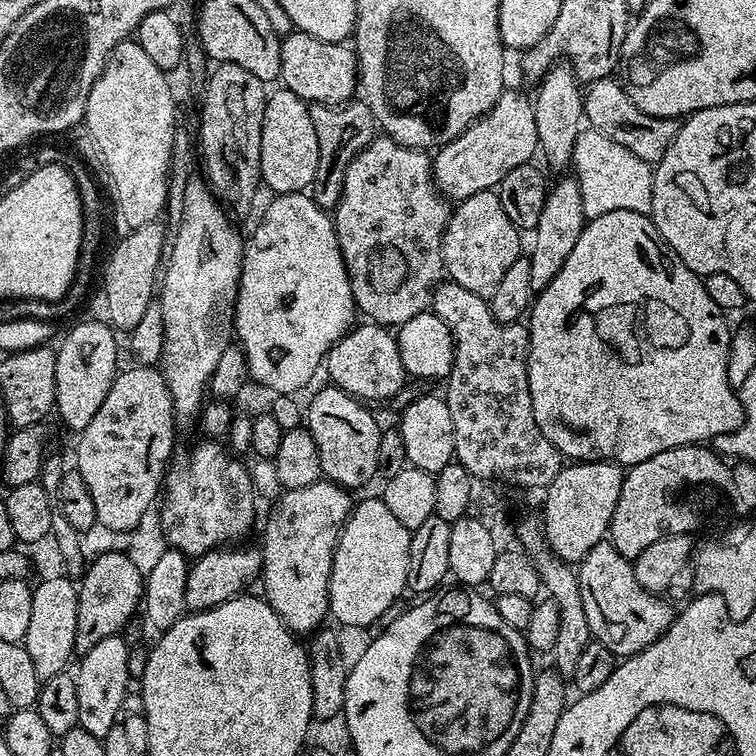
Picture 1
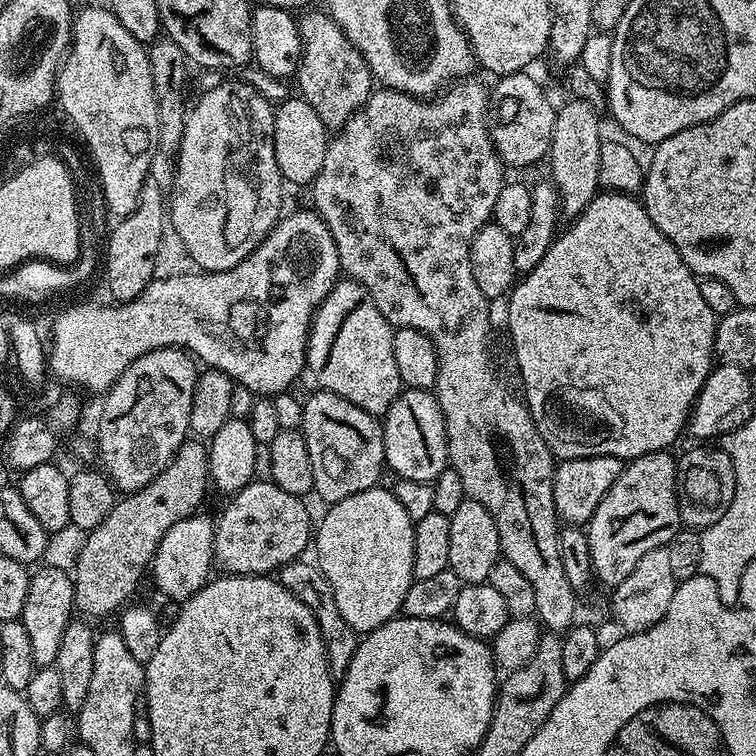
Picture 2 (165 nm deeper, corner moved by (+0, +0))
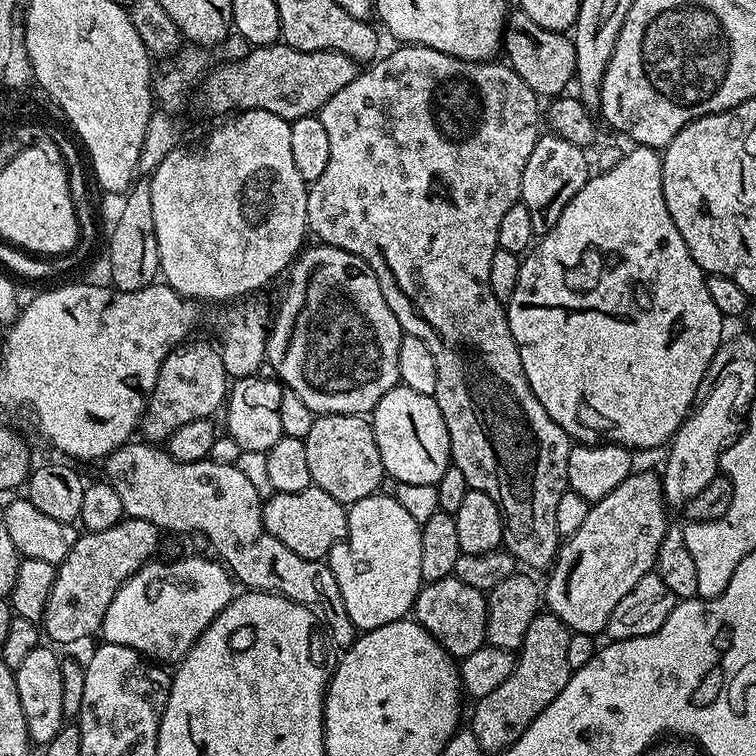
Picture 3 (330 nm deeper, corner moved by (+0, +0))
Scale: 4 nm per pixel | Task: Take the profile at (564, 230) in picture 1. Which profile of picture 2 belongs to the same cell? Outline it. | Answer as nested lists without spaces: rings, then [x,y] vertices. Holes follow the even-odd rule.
[[[572,98],[569,104],[559,105],[554,118],[554,134],[546,164],[552,167],[550,179],[560,195],[560,211],[565,217],[575,218],[586,210],[586,206],[598,194],[599,178],[600,115],[597,109],[579,98]]]

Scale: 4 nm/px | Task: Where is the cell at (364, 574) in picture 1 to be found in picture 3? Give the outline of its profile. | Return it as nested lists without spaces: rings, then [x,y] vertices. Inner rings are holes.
[[[395,495],[367,496],[348,508],[348,532],[333,546],[326,557],[342,594],[346,614],[360,632],[369,632],[395,620],[405,619],[413,611],[416,595],[422,587],[422,538],[420,525],[410,518],[410,513],[398,506]]]

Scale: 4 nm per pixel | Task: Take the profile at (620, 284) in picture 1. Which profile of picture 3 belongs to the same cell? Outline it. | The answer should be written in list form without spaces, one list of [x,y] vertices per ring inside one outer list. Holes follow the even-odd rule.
[[[632,146],[612,169],[589,175],[582,190],[578,190],[578,194],[570,198],[566,210],[562,210],[558,222],[550,231],[543,233],[531,251],[523,257],[518,286],[514,286],[514,294],[506,302],[510,334],[520,348],[522,370],[530,382],[530,390],[534,390],[534,398],[542,402],[546,414],[550,414],[550,418],[562,426],[564,433],[580,444],[595,444],[601,440],[621,444],[629,450],[667,445],[697,403],[698,384],[704,380],[707,367],[726,336],[726,318],[718,306],[714,306],[710,290],[706,290],[706,274],[698,262],[694,262],[686,242],[682,242],[682,234],[678,234],[678,226],[674,226],[674,218],[670,218],[670,210],[666,210],[660,177],[661,159],[661,153],[655,148]]]

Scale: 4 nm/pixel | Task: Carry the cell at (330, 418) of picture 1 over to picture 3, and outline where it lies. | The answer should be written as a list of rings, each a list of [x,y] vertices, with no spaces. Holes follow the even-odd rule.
[[[329,412],[317,415],[310,426],[310,434],[304,436],[303,442],[313,485],[326,490],[330,498],[339,504],[351,506],[362,498],[379,493],[385,471],[374,430],[364,416]]]

